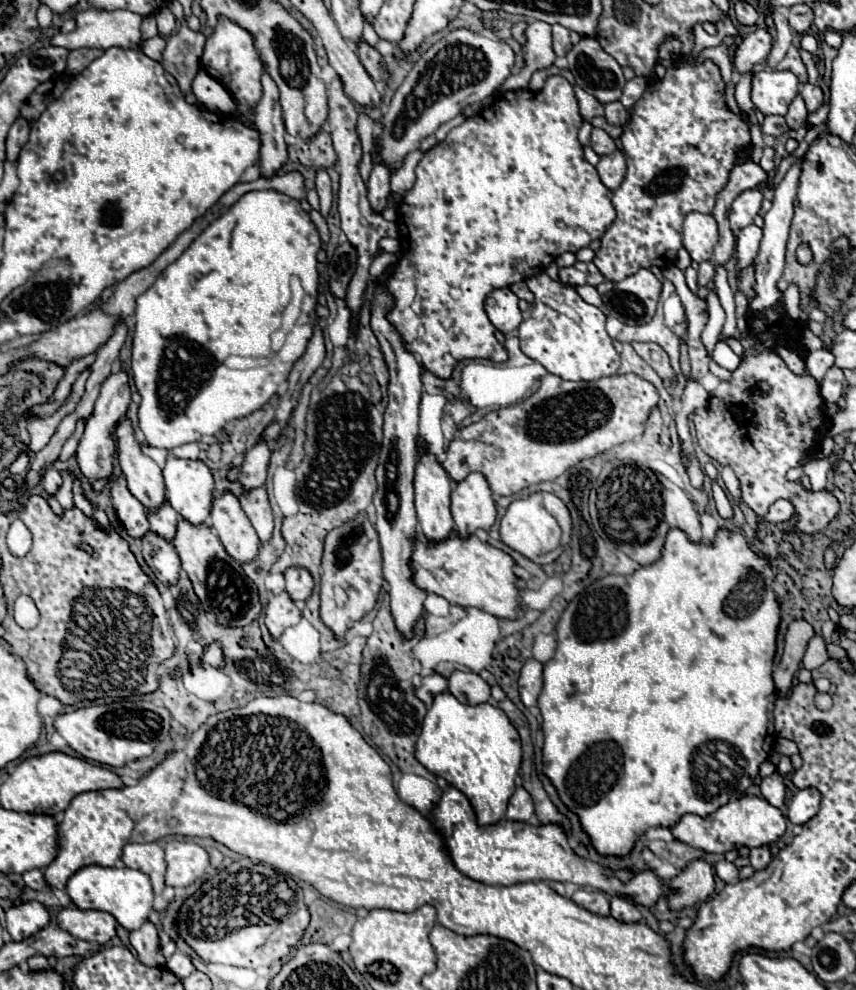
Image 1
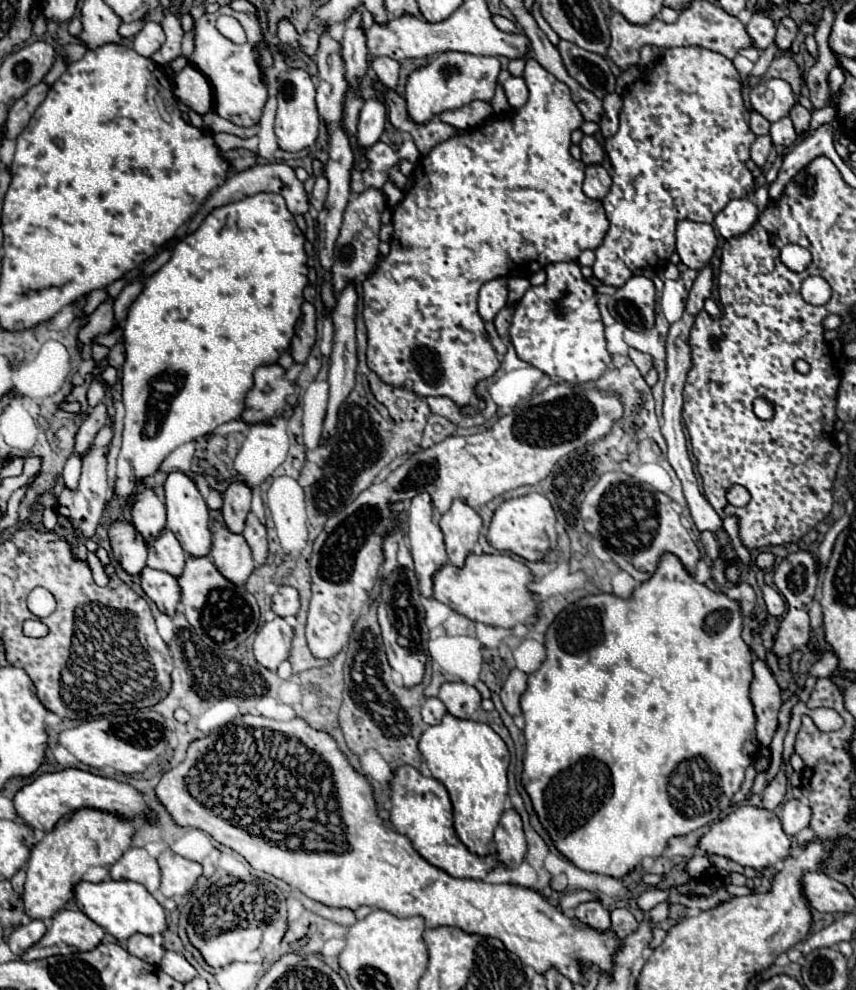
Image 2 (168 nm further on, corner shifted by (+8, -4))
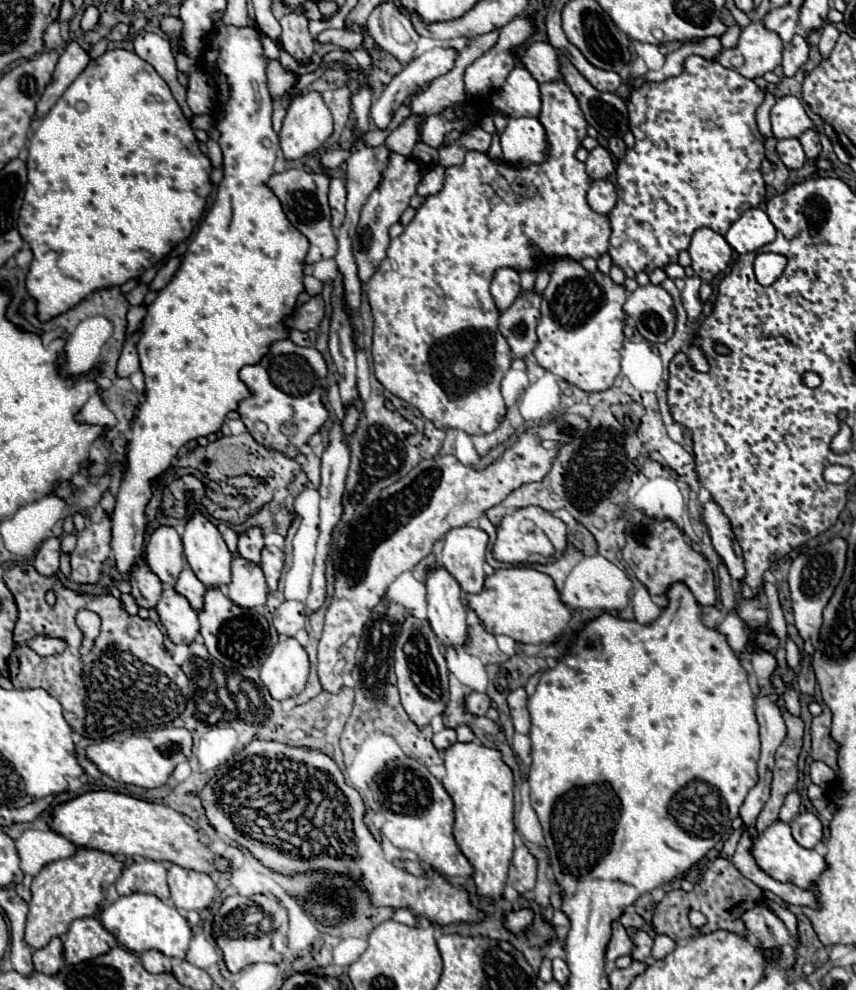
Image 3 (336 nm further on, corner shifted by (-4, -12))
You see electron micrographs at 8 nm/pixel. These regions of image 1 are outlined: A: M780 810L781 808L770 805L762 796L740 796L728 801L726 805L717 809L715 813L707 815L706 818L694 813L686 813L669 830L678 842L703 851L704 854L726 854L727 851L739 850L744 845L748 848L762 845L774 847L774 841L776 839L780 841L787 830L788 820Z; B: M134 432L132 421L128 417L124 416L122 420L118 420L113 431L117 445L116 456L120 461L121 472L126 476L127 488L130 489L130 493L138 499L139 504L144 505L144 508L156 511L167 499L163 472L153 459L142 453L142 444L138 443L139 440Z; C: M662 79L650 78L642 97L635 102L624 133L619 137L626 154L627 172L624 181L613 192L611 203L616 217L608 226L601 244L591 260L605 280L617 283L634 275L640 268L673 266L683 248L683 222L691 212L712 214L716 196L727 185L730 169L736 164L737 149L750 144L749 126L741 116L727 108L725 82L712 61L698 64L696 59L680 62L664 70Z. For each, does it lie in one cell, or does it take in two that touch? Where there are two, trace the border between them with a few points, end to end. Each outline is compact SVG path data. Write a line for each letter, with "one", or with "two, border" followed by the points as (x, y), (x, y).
A: one
B: one
C: one

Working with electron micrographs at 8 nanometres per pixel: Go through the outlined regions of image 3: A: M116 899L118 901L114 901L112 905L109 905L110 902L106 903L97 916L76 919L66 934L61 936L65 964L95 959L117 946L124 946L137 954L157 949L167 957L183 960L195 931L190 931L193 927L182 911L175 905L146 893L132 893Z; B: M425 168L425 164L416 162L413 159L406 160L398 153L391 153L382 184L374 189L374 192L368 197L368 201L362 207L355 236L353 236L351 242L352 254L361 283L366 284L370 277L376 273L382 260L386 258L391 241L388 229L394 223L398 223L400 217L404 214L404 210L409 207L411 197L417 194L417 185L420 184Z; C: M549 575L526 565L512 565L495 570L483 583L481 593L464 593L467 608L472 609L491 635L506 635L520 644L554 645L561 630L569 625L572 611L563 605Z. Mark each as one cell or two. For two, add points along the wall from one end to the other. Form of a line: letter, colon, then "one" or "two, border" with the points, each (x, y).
A: two, border (97, 915), (99, 922), (113, 935), (119, 945)
B: one
C: one

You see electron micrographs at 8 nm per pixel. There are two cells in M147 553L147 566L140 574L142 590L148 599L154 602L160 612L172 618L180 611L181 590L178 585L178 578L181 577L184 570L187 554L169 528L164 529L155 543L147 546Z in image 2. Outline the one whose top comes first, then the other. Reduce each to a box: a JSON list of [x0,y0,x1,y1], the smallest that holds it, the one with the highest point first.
[[147,528,187,577],[140,566,181,618]]

